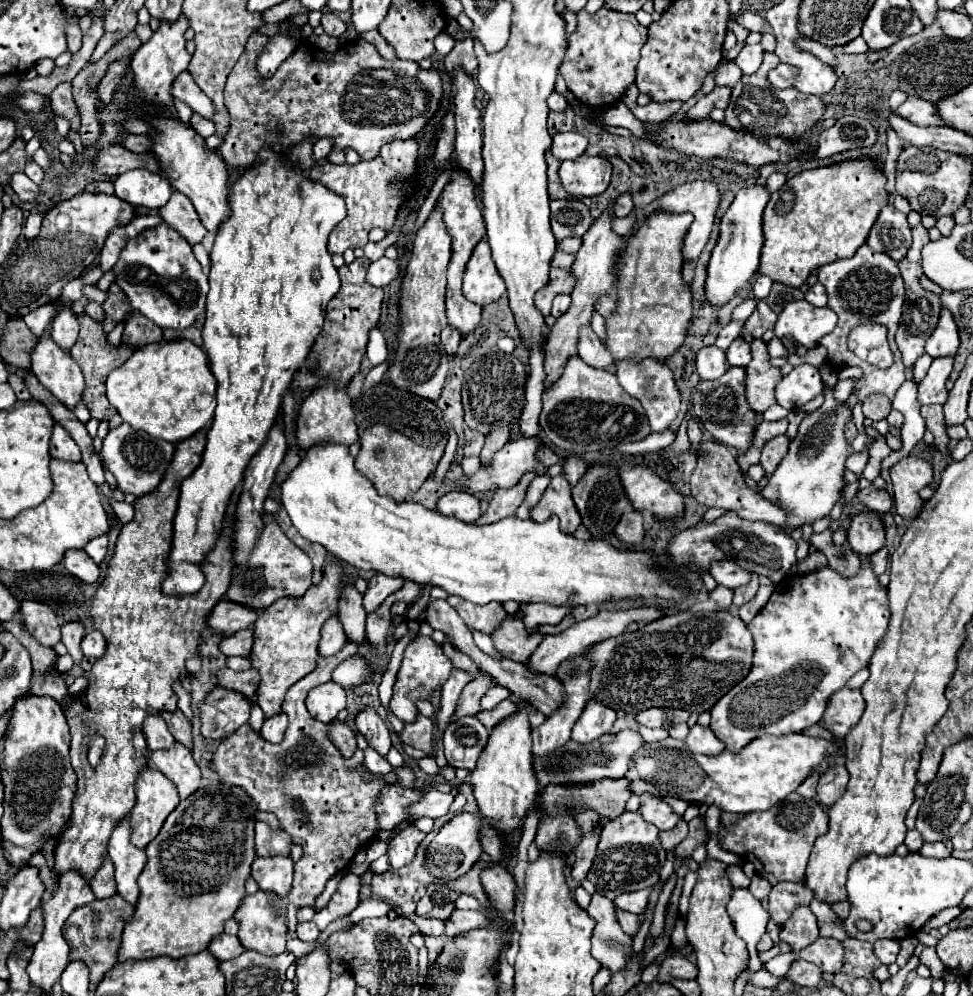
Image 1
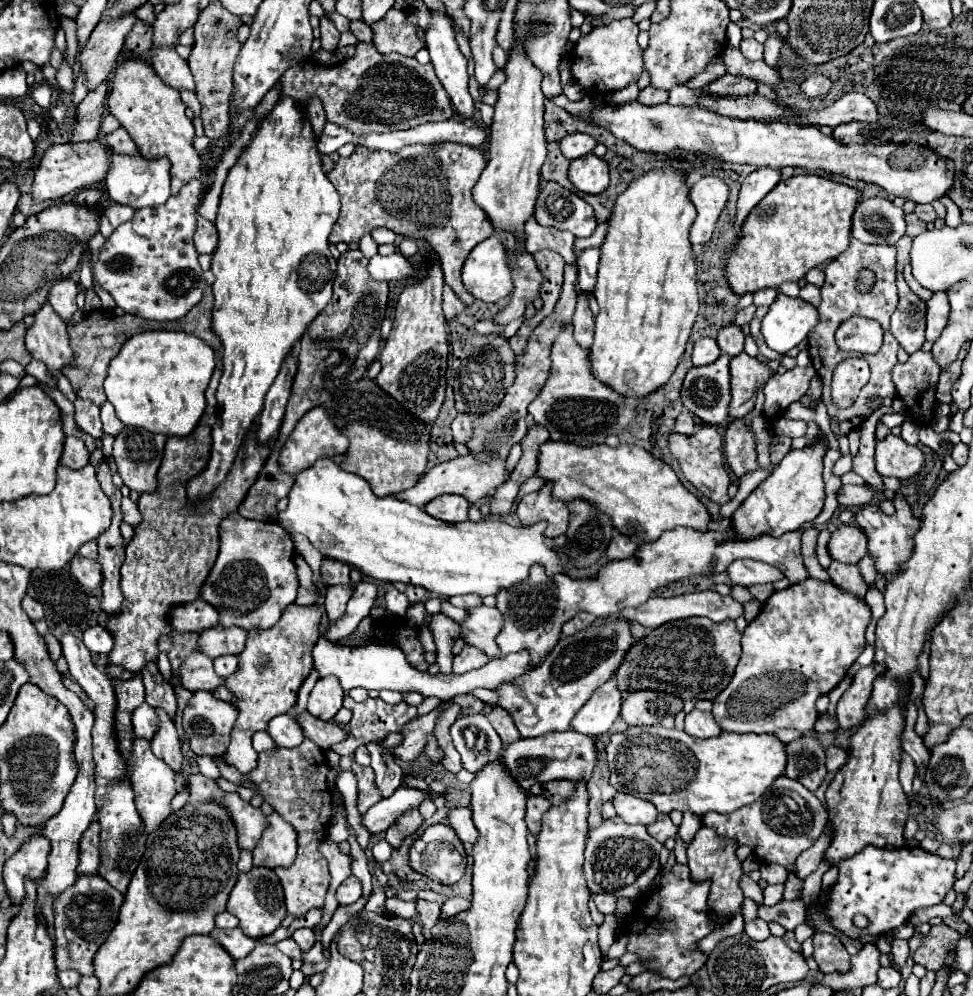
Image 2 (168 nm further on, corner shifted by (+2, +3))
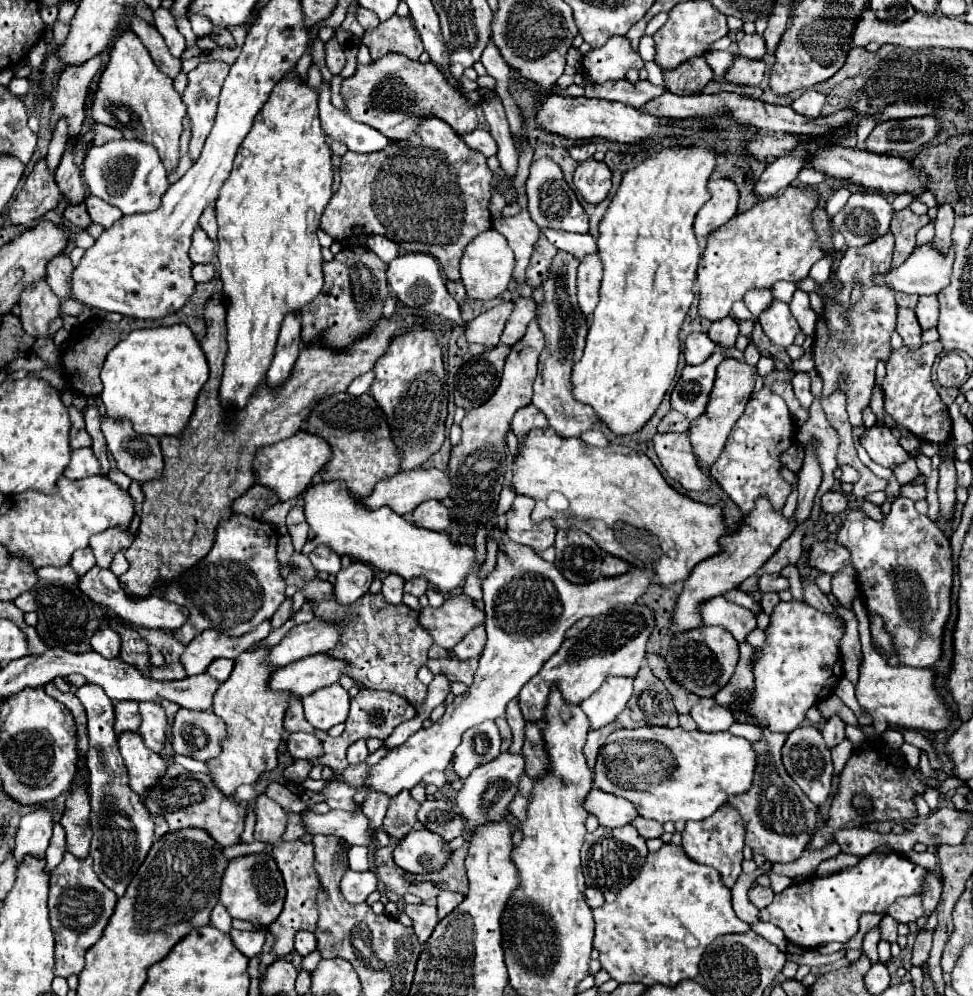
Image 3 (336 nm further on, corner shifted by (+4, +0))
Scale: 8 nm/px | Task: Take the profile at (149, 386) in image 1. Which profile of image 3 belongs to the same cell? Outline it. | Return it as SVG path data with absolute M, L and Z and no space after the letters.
M186 325L132 331L106 357L102 367L104 391L100 399L110 417L130 419L142 435L174 435L186 427L194 399L208 381L206 355Z

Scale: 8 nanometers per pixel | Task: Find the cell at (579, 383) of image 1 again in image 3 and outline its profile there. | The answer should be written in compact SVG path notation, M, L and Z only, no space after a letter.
M558 251L550 263L548 279L542 283L544 289L544 301L536 309L538 325L546 337L546 347L540 353L538 361L538 377L534 381L534 405L546 415L550 427L556 429L562 437L580 437L580 433L592 429L592 425L598 421L592 407L586 407L572 399L570 391L570 373L572 365L582 359L584 353L584 341L588 333L588 321L586 315L578 307L576 299L576 269L578 259L566 251Z

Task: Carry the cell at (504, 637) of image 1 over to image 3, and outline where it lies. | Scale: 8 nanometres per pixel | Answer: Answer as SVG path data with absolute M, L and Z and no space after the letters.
M454 595L444 601L442 607L424 607L418 613L418 623L426 627L432 641L448 651L456 643L460 643L462 635L470 631L470 627L484 623L484 611L472 605L472 599L466 595Z

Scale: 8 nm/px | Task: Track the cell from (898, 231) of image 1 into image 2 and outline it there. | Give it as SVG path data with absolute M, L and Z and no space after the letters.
M866 198L858 204L856 216L852 220L852 236L864 244L888 244L896 246L896 242L906 234L906 222L902 208L896 208L886 198Z

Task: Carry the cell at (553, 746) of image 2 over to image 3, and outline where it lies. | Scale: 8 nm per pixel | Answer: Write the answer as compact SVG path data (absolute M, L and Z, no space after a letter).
M506 751L506 753L498 755L498 759L494 759L490 763L484 763L482 767L476 767L464 779L464 787L458 791L456 805L458 805L460 815L466 821L466 833L468 833L468 837L472 837L474 831L480 825L498 823L498 821L504 819L508 803L516 795L518 775L522 775L522 771L524 771L524 759L522 759L522 755L512 755L512 753Z

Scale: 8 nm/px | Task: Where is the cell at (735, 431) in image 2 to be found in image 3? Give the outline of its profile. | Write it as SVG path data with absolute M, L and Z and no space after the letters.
M776 369L768 377L764 377L764 387L750 395L742 417L736 421L732 433L728 435L722 455L710 467L710 477L716 479L722 491L738 505L742 515L752 513L754 501L758 497L766 497L776 511L782 511L792 491L792 485L786 483L780 475L780 457L794 443L796 427L784 399L770 391L772 381L788 381L788 373Z

